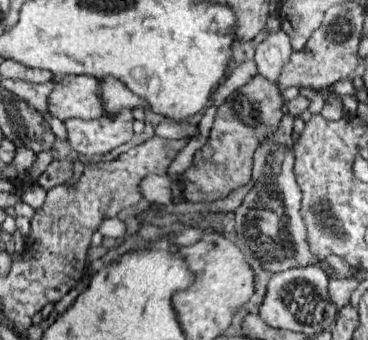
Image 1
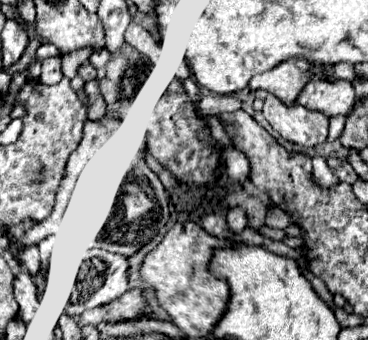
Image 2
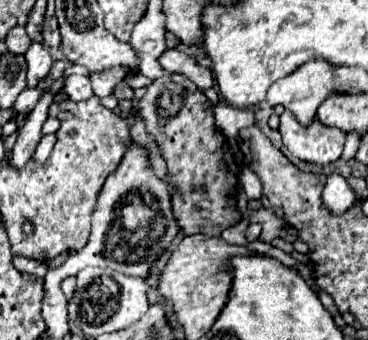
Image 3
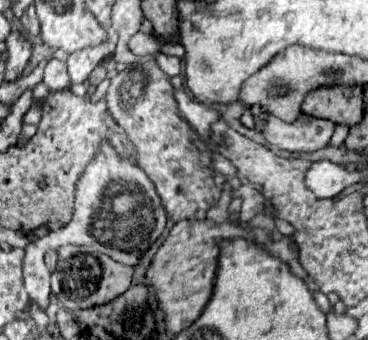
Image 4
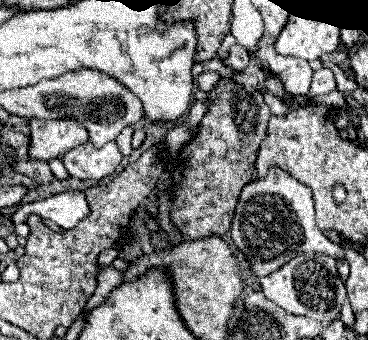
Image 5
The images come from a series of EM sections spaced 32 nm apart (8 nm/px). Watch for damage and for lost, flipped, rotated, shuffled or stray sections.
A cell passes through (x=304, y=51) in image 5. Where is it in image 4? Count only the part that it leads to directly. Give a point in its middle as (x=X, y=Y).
(x=65, y=23)

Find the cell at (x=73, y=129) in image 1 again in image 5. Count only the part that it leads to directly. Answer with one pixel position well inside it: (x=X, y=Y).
(x=84, y=162)

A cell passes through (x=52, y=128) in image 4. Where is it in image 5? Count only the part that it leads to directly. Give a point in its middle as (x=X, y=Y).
(x=304, y=143)

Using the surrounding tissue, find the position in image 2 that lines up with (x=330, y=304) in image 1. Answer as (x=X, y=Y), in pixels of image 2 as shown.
(x=41, y=276)

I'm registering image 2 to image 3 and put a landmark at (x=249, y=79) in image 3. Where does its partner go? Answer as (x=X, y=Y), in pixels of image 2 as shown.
(x=227, y=70)

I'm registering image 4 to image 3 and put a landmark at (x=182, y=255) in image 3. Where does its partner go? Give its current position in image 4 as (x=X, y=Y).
(x=168, y=242)

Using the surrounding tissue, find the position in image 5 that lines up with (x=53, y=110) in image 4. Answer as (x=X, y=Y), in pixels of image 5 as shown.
(x=325, y=118)

